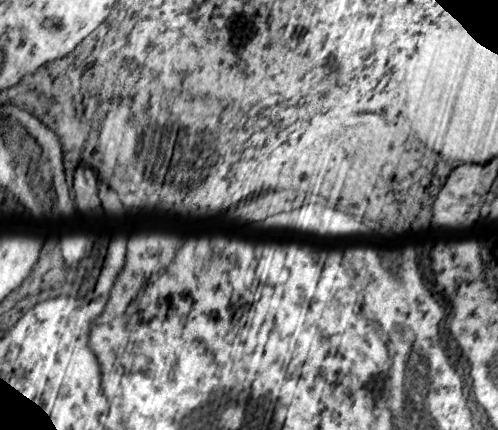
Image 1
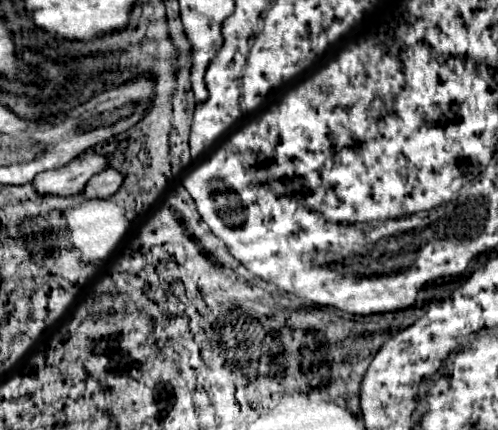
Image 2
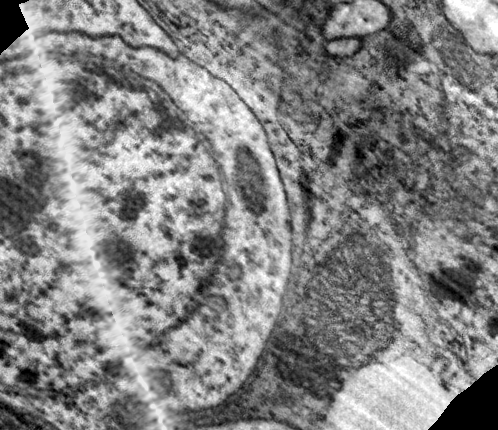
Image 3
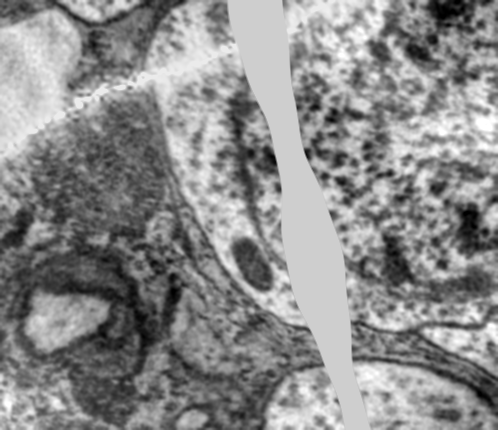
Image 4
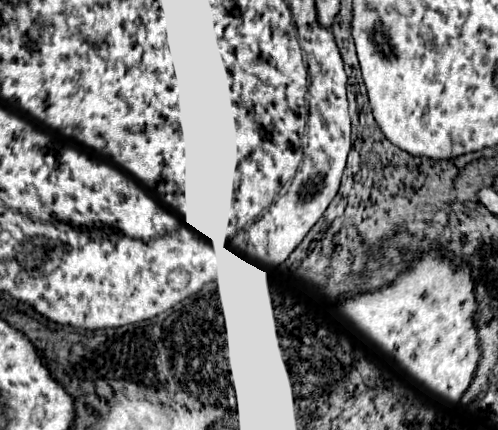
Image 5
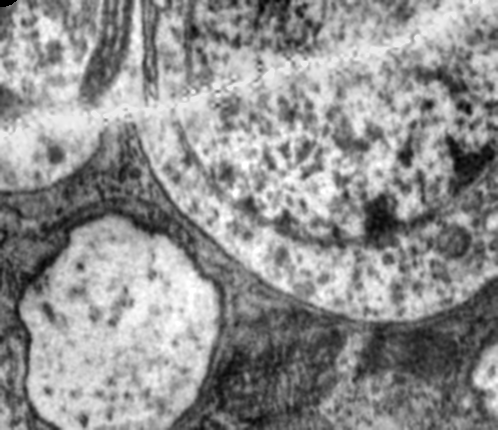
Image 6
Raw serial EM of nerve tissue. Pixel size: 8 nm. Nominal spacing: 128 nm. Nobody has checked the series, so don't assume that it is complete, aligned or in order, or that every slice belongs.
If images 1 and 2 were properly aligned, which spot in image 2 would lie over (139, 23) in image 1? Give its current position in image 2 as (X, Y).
(46, 307)

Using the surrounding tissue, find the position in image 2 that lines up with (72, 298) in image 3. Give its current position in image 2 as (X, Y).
(414, 118)

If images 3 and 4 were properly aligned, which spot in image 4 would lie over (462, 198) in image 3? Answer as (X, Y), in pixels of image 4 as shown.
(40, 307)

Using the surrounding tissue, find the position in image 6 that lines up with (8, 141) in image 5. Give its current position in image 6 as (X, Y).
(454, 121)

